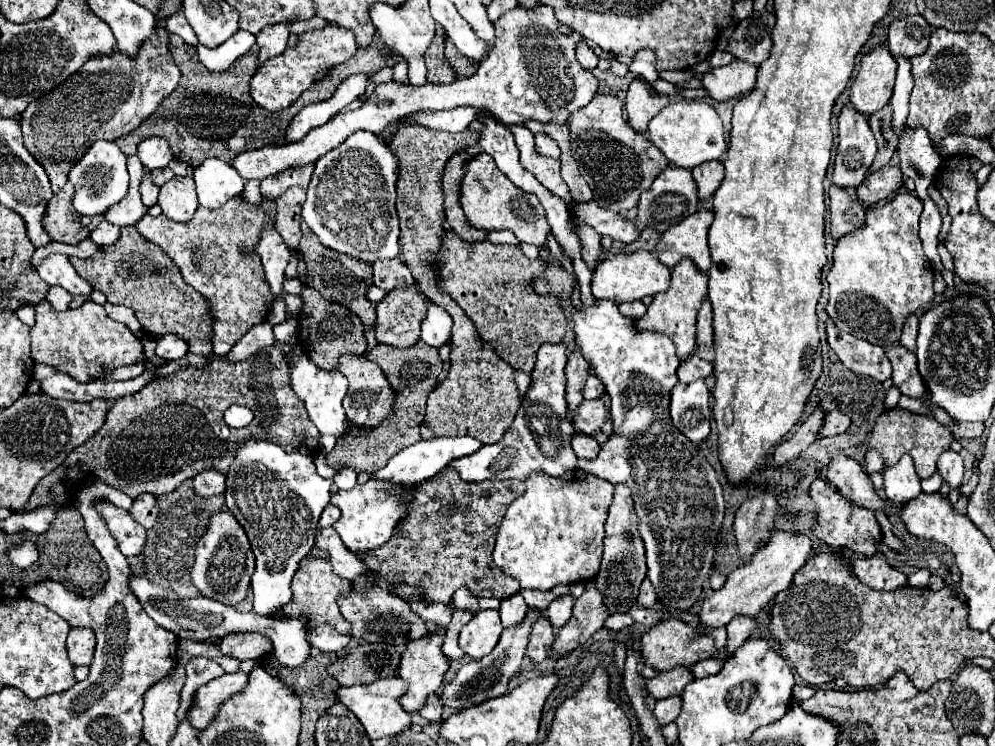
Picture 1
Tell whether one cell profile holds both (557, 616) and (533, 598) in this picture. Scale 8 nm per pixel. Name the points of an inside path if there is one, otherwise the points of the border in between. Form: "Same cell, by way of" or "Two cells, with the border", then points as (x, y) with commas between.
Two cells, with the border (544, 613), (545, 610), (550, 606), (550, 603), (554, 601), (554, 599), (557, 599), (562, 595), (570, 594)

